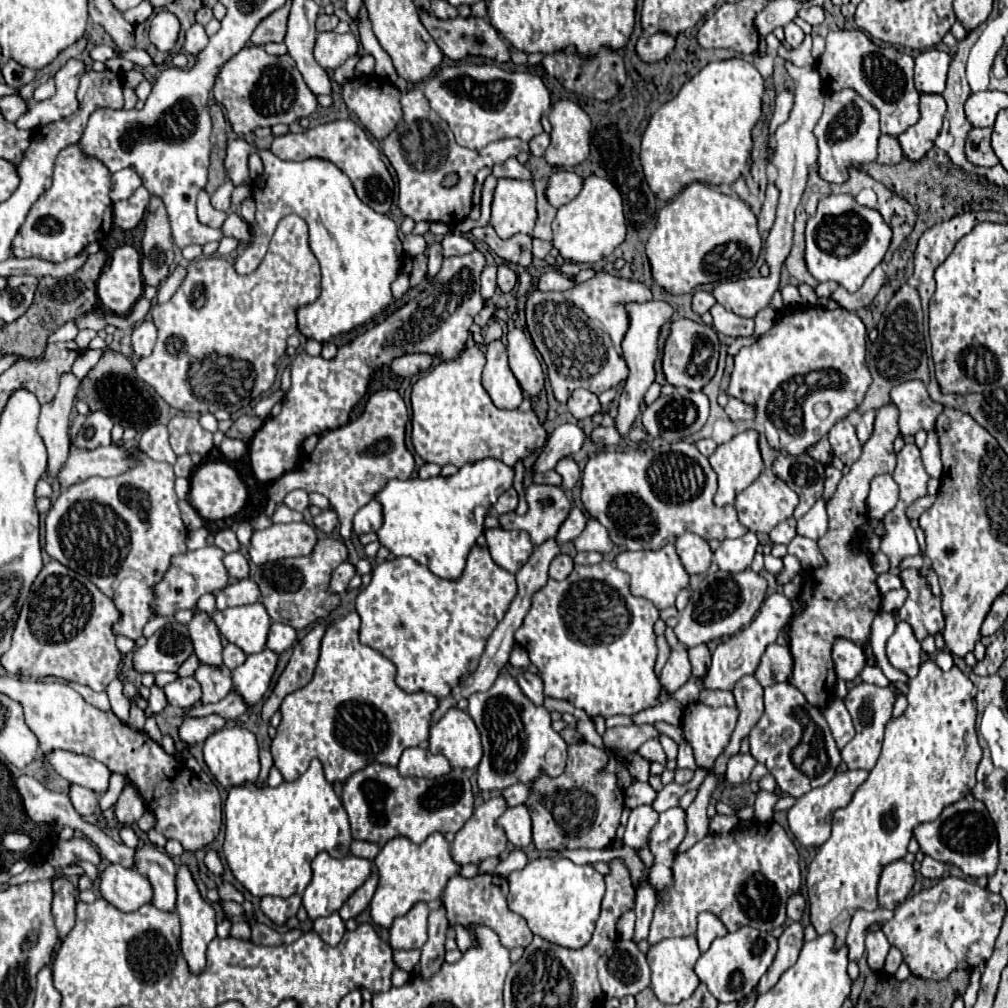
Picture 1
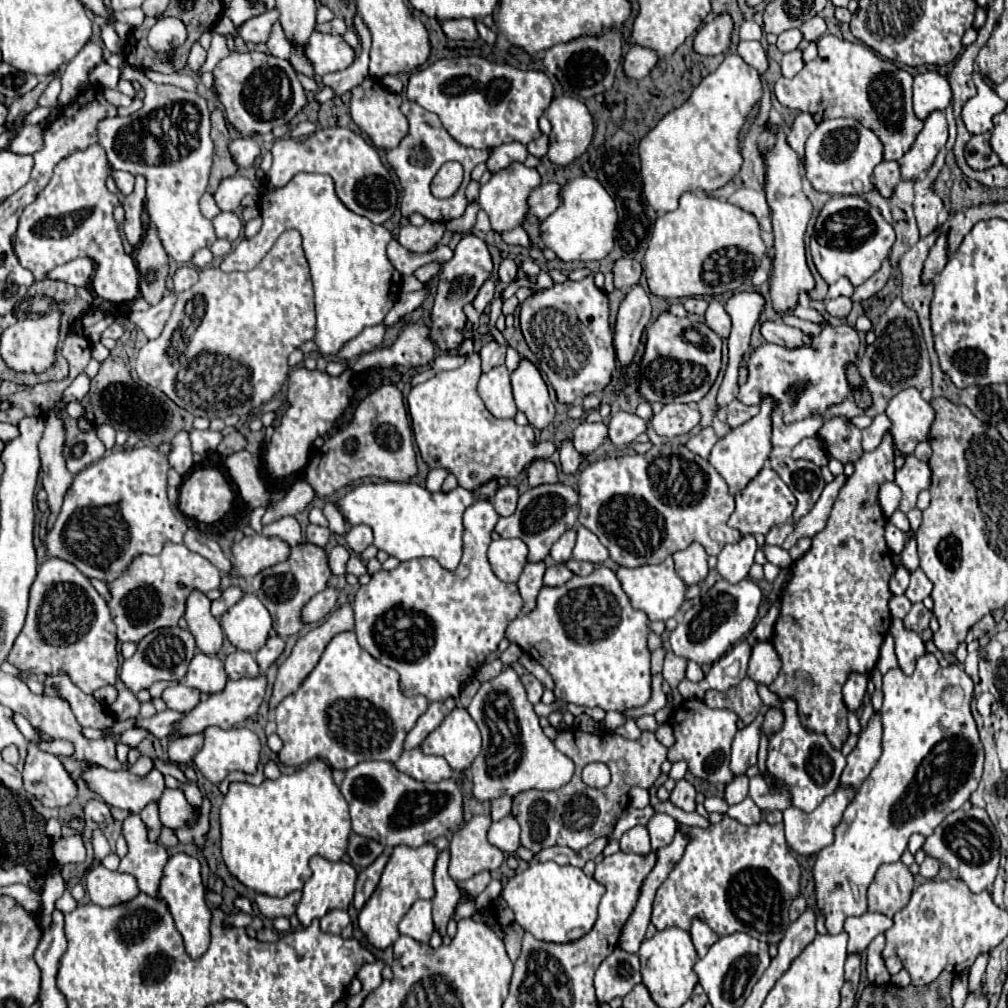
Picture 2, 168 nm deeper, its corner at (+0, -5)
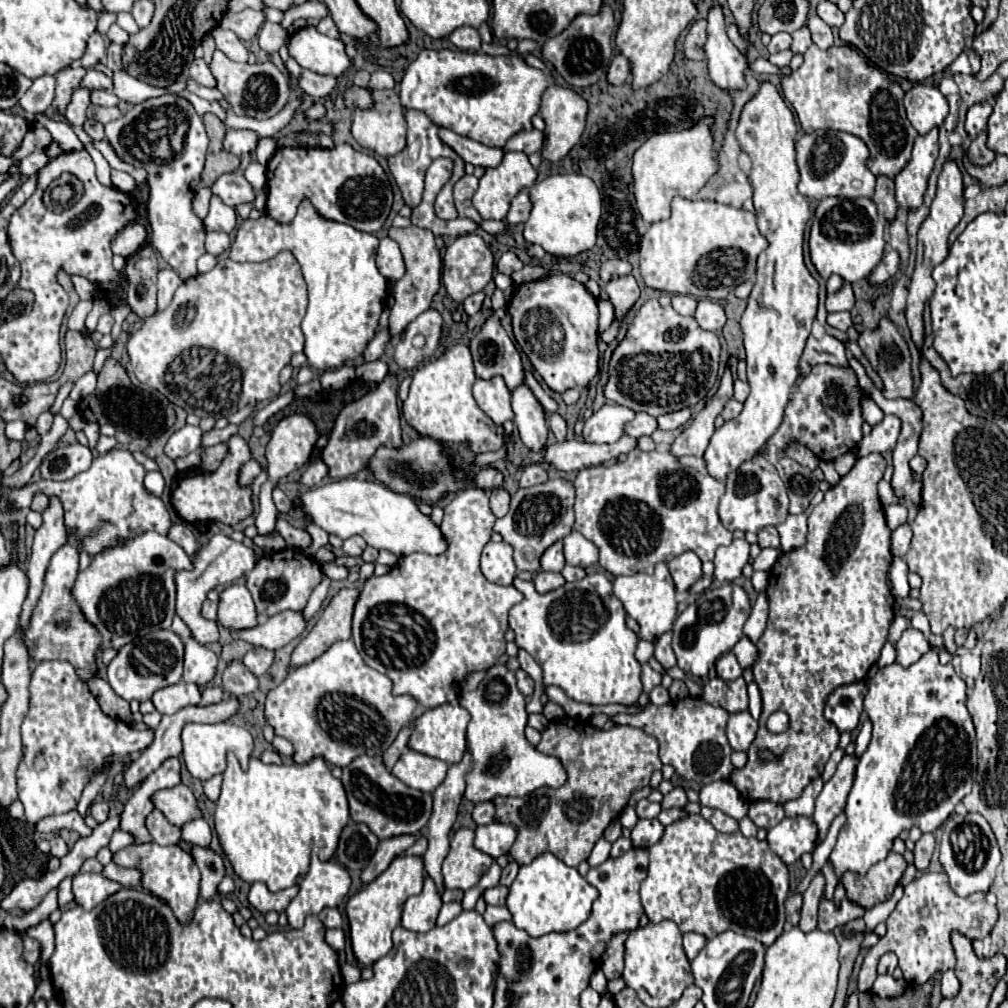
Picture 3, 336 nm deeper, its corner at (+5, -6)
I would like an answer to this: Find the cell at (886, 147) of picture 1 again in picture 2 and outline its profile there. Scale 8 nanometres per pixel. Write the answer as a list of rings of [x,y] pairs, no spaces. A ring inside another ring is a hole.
[[[883,160],[875,166],[875,188],[883,194],[883,196],[891,196],[895,190],[895,184],[901,180],[899,174],[899,164],[895,160]]]

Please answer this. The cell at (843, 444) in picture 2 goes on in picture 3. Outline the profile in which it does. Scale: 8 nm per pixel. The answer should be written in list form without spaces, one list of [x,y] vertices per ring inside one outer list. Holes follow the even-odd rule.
[[[814,365],[802,375],[794,387],[792,399],[786,405],[784,421],[778,431],[768,439],[766,449],[774,445],[782,451],[790,441],[798,441],[808,447],[818,459],[834,461],[858,445],[862,439],[862,395],[868,395],[860,385],[852,367],[838,365]]]

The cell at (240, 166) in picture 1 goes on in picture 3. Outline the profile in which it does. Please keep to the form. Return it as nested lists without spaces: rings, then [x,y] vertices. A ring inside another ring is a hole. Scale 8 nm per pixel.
[[[228,129],[224,137],[224,149],[234,155],[254,153],[256,143],[258,143],[258,135],[248,129]]]

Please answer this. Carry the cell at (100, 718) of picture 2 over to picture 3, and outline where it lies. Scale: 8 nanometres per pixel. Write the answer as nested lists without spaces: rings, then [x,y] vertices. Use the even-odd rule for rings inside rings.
[[[68,661],[38,663],[30,689],[30,711],[22,723],[24,757],[18,767],[18,799],[24,805],[26,821],[34,825],[48,815],[76,809],[82,789],[96,773],[122,761],[126,753],[146,749],[154,733],[152,729],[132,729],[124,721],[108,717]]]

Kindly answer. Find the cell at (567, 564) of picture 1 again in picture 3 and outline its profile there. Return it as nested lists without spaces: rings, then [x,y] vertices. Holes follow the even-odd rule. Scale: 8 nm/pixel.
[[[538,571],[534,577],[534,585],[538,593],[548,593],[554,591],[558,587],[562,587],[566,581],[560,573],[550,573],[550,571]]]

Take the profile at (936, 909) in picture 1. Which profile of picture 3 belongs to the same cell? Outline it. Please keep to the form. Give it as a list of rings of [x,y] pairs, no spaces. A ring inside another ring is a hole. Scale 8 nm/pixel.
[[[926,871],[918,875],[910,885],[904,887],[902,899],[886,919],[886,927],[888,927],[886,935],[864,957],[864,963],[858,975],[858,991],[870,991],[876,979],[878,959],[886,951],[894,951],[898,955],[900,969],[904,973],[906,983],[910,985],[926,983],[936,971],[954,969],[956,957],[950,945],[950,933],[960,931],[960,933],[966,933],[970,939],[984,939],[994,927],[996,917],[998,917],[998,911],[994,905],[988,905],[986,893],[958,897],[950,889],[946,881],[946,873]]]

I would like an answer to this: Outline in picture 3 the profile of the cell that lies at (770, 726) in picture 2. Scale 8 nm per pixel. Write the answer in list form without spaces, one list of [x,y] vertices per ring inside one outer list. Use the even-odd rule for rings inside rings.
[[[872,453],[872,455],[866,455],[866,457],[860,457],[856,461],[856,465],[850,469],[848,475],[844,475],[840,479],[838,485],[832,485],[826,493],[824,493],[824,501],[820,505],[816,505],[812,509],[812,513],[808,515],[808,535],[806,535],[806,543],[802,547],[796,547],[788,553],[782,553],[778,557],[778,561],[774,563],[774,567],[770,569],[770,583],[768,583],[768,589],[766,589],[766,595],[768,595],[768,605],[770,605],[770,615],[768,615],[768,627],[764,631],[764,635],[760,637],[760,641],[756,643],[758,647],[758,659],[756,663],[752,665],[752,671],[754,671],[754,681],[758,683],[760,687],[760,693],[762,693],[762,715],[760,715],[760,729],[758,729],[758,735],[756,739],[752,741],[750,749],[748,749],[748,763],[742,767],[742,769],[734,769],[730,775],[728,775],[728,781],[738,789],[740,797],[748,803],[754,803],[754,801],[760,801],[760,799],[766,799],[766,801],[774,801],[774,803],[786,803],[790,799],[798,799],[804,791],[804,787],[822,775],[822,769],[830,757],[830,753],[838,747],[838,739],[840,739],[840,733],[838,729],[834,729],[834,725],[830,725],[824,717],[822,717],[822,705],[826,703],[826,697],[838,687],[838,685],[848,685],[848,683],[854,683],[854,681],[862,681],[868,673],[868,669],[878,661],[880,657],[880,651],[884,647],[884,643],[888,641],[888,627],[894,619],[894,597],[890,593],[890,587],[888,587],[888,569],[890,569],[890,563],[892,563],[892,553],[890,553],[890,527],[886,525],[886,519],[884,519],[884,509],[882,509],[882,503],[880,503],[880,497],[878,497],[878,491],[876,491],[876,485],[878,481],[882,479],[884,475],[884,469],[886,469],[886,461],[882,455],[878,453]],[[774,711],[784,711],[788,713],[790,717],[790,727],[788,731],[780,733],[780,735],[774,735],[766,729],[766,719],[774,713]],[[760,749],[770,749],[774,753],[774,759],[770,763],[762,763],[758,759],[758,751]]]

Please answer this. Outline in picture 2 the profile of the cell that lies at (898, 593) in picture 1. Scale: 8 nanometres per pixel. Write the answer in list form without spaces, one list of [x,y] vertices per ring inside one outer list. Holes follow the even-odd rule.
[[[919,576],[919,578],[913,578],[913,580],[911,580],[905,596],[907,596],[911,602],[923,602],[923,600],[931,594],[931,590],[933,590],[931,580],[929,580],[927,576],[925,576],[925,578]]]

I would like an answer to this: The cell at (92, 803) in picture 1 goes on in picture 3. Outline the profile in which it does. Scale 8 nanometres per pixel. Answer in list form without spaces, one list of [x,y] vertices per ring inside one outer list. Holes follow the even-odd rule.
[[[96,801],[96,803],[92,803],[92,807],[90,807],[90,813],[92,813],[92,817],[98,821],[98,823],[104,823],[106,819],[108,819],[108,803],[106,801]]]

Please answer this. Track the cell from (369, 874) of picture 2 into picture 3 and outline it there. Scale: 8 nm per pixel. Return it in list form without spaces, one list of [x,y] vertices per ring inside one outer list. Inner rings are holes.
[[[414,833],[414,835],[398,835],[398,837],[390,837],[380,841],[378,851],[374,853],[374,857],[370,859],[368,867],[362,871],[362,883],[370,883],[374,881],[382,871],[388,869],[388,865],[392,863],[394,857],[404,855],[406,849],[410,845],[414,845],[416,839],[420,839],[422,833]]]

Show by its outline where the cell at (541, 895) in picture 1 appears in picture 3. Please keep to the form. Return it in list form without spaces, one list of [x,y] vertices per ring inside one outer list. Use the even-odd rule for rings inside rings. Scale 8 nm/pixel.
[[[552,853],[538,855],[530,865],[520,867],[514,883],[510,885],[506,907],[512,913],[512,921],[518,929],[524,929],[532,937],[540,937],[552,931],[564,933],[582,925],[588,915],[598,891],[578,873],[578,869],[568,867],[564,861]]]

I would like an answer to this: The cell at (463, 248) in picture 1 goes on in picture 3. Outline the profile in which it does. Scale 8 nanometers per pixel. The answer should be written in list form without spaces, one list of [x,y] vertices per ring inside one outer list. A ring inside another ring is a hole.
[[[384,237],[380,241],[378,255],[376,255],[376,267],[390,283],[398,281],[406,271],[404,261],[402,261],[402,253],[400,253],[396,241],[392,241],[390,237]]]

